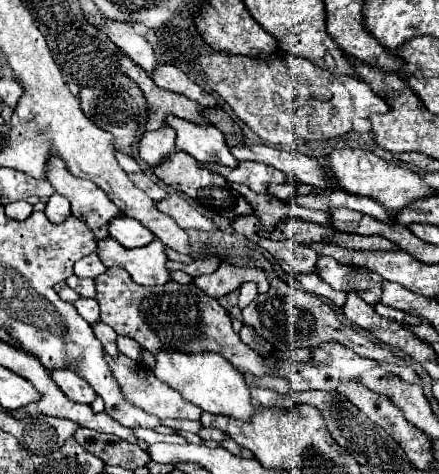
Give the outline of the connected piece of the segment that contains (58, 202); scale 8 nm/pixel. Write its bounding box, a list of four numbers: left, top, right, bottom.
[45,194,71,224]

